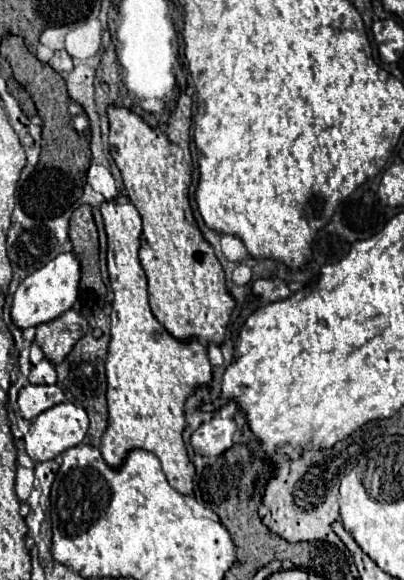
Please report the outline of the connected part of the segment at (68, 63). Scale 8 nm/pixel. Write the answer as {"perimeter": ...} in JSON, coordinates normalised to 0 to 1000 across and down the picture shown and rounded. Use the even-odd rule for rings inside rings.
{"perimeter":[[[139,88],[134,98],[119,105],[119,112],[124,112],[129,119],[139,119],[144,126],[163,129],[163,126],[178,122],[178,98],[173,98],[163,88]]]}

